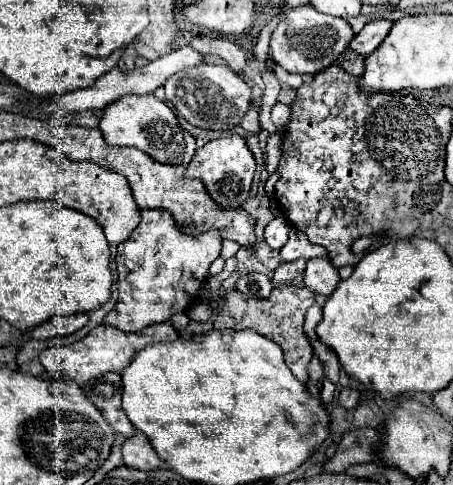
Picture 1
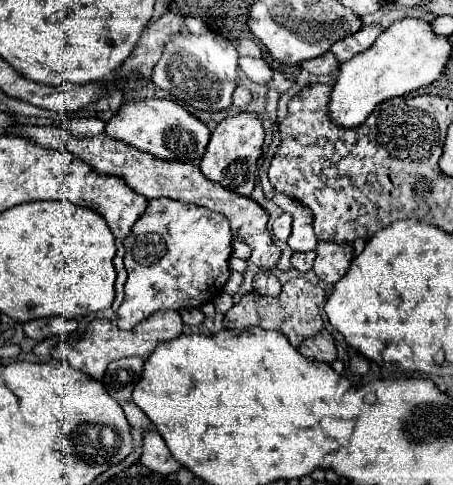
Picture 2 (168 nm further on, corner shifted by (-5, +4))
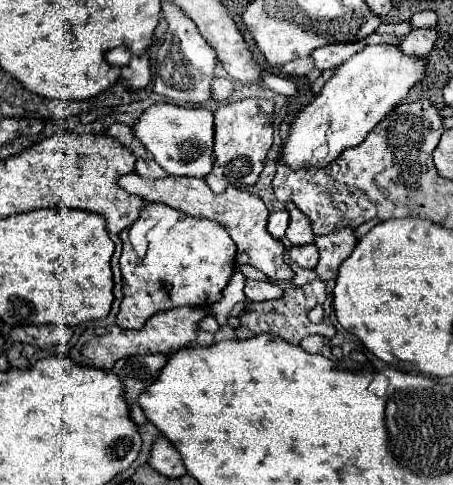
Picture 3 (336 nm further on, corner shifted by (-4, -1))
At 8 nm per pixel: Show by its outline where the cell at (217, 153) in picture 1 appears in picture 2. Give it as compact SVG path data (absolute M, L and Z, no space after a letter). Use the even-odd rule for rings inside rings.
M255 113L231 115L223 119L211 133L211 141L199 161L199 169L207 179L217 181L219 185L237 195L249 197L255 185L255 171L257 171L257 161L261 157L261 145L263 145L263 127L259 117Z

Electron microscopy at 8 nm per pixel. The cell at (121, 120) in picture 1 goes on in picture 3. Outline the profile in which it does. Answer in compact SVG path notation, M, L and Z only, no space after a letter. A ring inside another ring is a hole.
M168 102L152 104L134 124L134 134L142 140L154 160L170 176L208 176L214 166L214 116L208 108L186 108Z

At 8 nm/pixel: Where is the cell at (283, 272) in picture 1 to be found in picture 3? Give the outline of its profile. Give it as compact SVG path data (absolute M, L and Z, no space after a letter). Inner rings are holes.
M308 244L308 246L290 246L288 256L294 264L298 264L300 268L316 268L318 264L318 250L316 244Z

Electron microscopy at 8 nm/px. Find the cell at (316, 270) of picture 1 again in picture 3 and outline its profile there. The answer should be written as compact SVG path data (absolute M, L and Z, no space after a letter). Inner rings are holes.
M336 230L332 234L326 234L324 238L316 238L314 244L320 248L320 260L316 266L318 276L322 280L334 280L338 274L338 266L354 250L356 238L354 230Z

